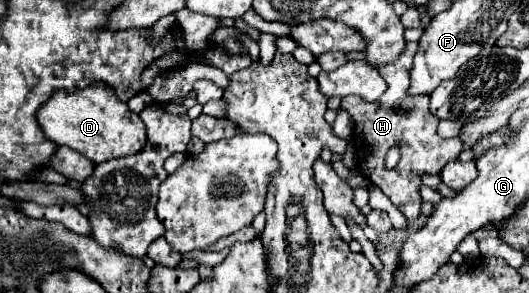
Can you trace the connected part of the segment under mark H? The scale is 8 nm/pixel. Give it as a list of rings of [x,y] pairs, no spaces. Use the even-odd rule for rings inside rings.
[[[408,43],[406,51],[400,55],[400,59],[392,65],[386,65],[380,69],[382,79],[388,83],[386,93],[374,101],[368,103],[362,97],[344,97],[342,107],[350,113],[354,119],[354,151],[358,159],[358,169],[364,179],[374,183],[382,189],[384,195],[390,197],[392,205],[410,221],[414,223],[420,217],[422,207],[422,175],[440,175],[442,167],[450,161],[456,161],[462,153],[462,141],[458,139],[442,139],[436,133],[436,127],[440,119],[430,113],[428,101],[430,97],[408,97],[408,85],[410,85],[410,69],[412,59],[416,55],[418,43]],[[392,147],[400,147],[400,161],[394,169],[386,169],[384,159]]]

